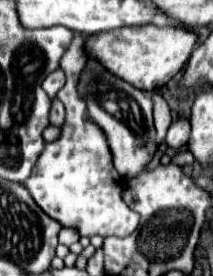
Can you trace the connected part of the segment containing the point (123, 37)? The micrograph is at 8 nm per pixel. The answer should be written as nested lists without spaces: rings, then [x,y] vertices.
[[[142,25],[142,29],[114,29],[114,33],[96,33],[86,39],[86,49],[110,69],[122,81],[142,89],[152,91],[156,87],[166,85],[188,61],[192,47],[196,43],[196,33],[186,27],[156,27]]]

